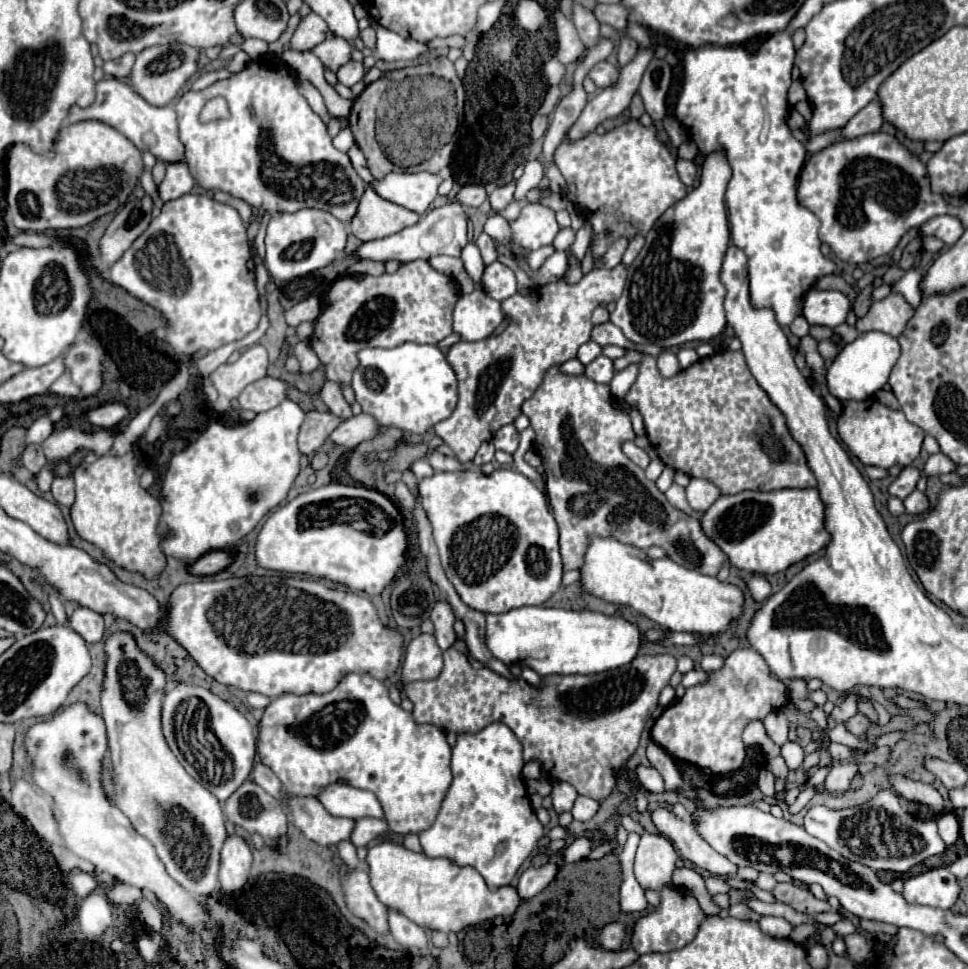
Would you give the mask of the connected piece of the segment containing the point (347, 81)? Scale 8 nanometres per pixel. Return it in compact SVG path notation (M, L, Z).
M350 61L350 63L342 65L340 71L336 73L338 81L340 81L342 85L346 85L346 87L352 87L352 85L360 83L360 81L364 79L364 75L366 75L364 63L358 63L358 61Z

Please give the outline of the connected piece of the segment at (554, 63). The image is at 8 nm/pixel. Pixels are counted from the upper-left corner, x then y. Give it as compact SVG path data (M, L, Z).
M552 57L548 63L544 63L542 73L546 75L550 85L558 85L562 81L562 75L564 75L564 65L556 57Z

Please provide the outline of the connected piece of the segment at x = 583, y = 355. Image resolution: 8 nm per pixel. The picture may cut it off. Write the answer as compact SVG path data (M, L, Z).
M588 341L588 343L584 343L584 345L578 349L578 359L580 359L584 365L588 365L588 363L594 361L600 353L602 353L600 345L596 345L594 341Z

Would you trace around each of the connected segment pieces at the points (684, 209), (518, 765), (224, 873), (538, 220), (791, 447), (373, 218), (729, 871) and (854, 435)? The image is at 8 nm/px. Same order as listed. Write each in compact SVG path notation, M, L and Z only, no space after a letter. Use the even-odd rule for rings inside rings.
M712 153L706 157L704 165L702 165L702 179L700 179L700 185L690 191L684 199L676 201L672 207L666 209L666 213L656 221L654 229L650 229L650 233L646 235L646 243L642 247L642 251L638 253L638 257L634 259L634 263L628 267L628 279L626 279L626 287L624 287L624 293L622 297L616 301L616 309L610 313L610 321L622 329L622 333L634 341L634 343L654 343L654 345L660 345L660 347L676 347L676 345L684 345L688 341L708 341L716 335L720 335L726 327L726 313L724 313L724 295L726 295L726 289L724 285L720 283L720 267L722 267L722 257L726 253L726 247L730 243L730 231L728 231L728 219L726 219L726 207L724 207L724 193L726 193L726 185L730 181L730 167L726 163L726 159L720 155L720 153Z
M490 723L476 735L458 735L452 749L454 781L434 825L418 835L422 853L428 857L448 857L458 865L472 865L486 879L490 889L512 883L524 861L532 855L536 841L544 835L544 827L530 807L528 791L522 781L522 767L522 745L504 723Z
M236 831L226 837L222 847L222 859L220 859L220 883L224 893L234 893L244 887L250 875L252 865L252 851L244 837L240 837Z
M526 205L516 221L512 221L512 243L520 243L526 249L540 249L550 245L560 231L556 211L546 205Z
M720 351L712 357L700 359L670 379L660 377L654 357L644 355L644 359L638 363L638 377L626 393L626 403L638 405L644 417L648 441L664 465L690 477L710 479L722 491L722 495L736 495L742 491L774 491L786 487L812 487L812 471L804 465L806 457L802 449L796 447L782 411L774 407L766 391L762 391L758 381L752 377L742 351Z
M366 187L350 229L360 241L372 241L402 231L404 227L410 227L418 221L420 215L414 215L414 211L390 203L378 197L372 187Z
M658 807L650 815L658 833L674 845L682 859L692 861L696 867L702 867L712 875L732 877L736 873L738 867L726 857L718 855L700 835L696 835L694 825L690 821L678 819L668 807Z
M864 399L864 401L840 401L842 413L838 417L838 435L842 443L856 455L864 465L876 465L888 469L892 465L906 467L910 465L922 449L924 431L902 415L902 411L894 411L882 405L878 399Z

